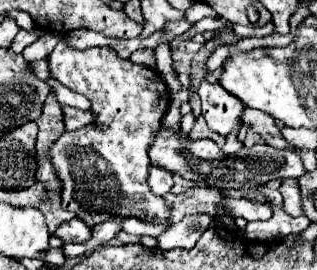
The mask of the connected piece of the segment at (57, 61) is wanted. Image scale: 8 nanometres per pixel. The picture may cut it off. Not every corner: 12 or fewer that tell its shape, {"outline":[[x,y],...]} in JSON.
{"outline":[[59,40],[51,76],[95,128],[51,146],[63,208],[171,224],[147,186],[161,76]]}

